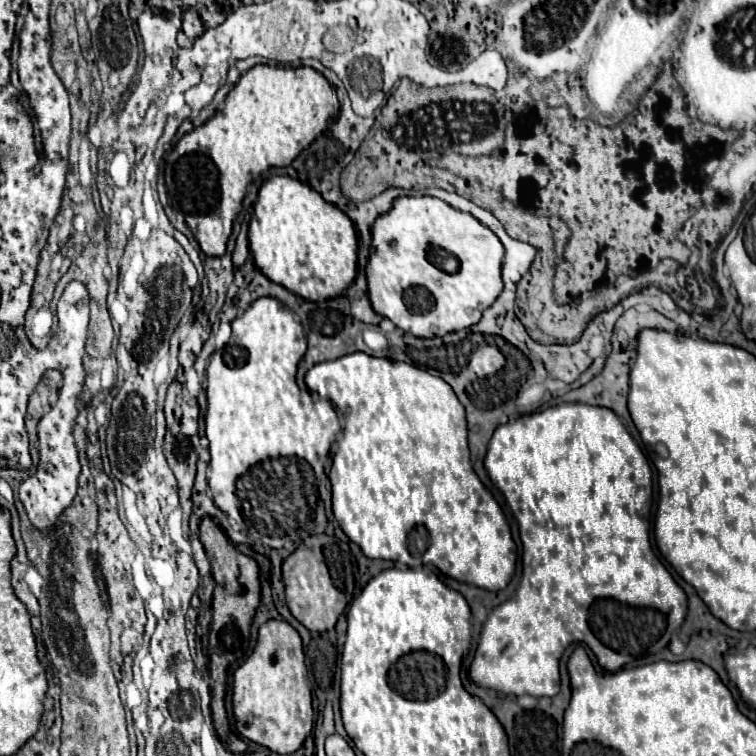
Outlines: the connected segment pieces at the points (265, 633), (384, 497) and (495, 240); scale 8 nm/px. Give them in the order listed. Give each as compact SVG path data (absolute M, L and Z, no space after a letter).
M267 621L259 629L253 655L233 675L235 729L243 739L251 739L281 755L293 753L303 745L309 729L305 727L299 713L297 671L305 671L307 681L307 667L299 633L287 621Z
M351 353L343 355L335 361L325 361L313 366L305 376L305 383L308 389L318 392L320 397L328 397L332 405L335 406L341 424L341 431L333 444L333 467L328 474L329 481L333 485L333 513L345 535L355 541L363 553L369 559L389 559L389 561L405 561L405 537L415 525L425 525L431 537L431 563L445 575L469 583L487 591L499 591L505 589L507 583L511 581L511 575L515 571L515 561L517 561L517 545L511 537L511 529L505 521L505 515L491 495L491 491L481 483L477 473L471 467L471 457L469 457L469 447L467 447L467 421L465 421L465 407L459 403L457 395L453 389L435 375L429 375L427 371L415 367L415 364L408 364L401 361L391 361L385 357L371 357L367 353Z
M399 197L393 209L373 223L373 243L367 263L369 299L373 309L415 337L441 337L475 325L483 311L503 291L501 261L505 247L499 237L473 215L453 209L435 197Z

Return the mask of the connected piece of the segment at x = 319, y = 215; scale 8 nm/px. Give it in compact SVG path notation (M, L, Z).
M289 175L273 177L259 189L255 213L249 225L249 247L263 275L293 291L295 295L315 303L343 295L343 291L347 291L355 279L357 231L353 221L339 207L327 203L315 189Z

